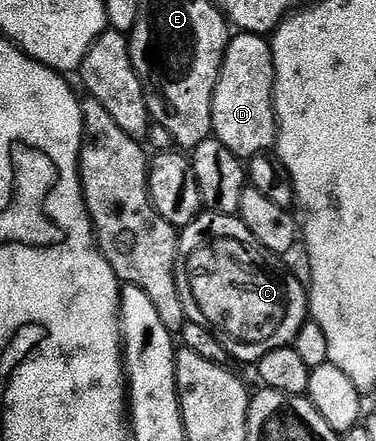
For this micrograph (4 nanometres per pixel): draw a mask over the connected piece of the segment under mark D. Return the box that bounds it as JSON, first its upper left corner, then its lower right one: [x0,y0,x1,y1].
[213,32,277,159]

